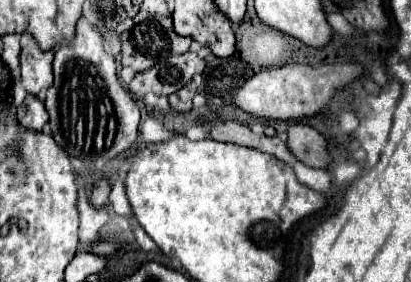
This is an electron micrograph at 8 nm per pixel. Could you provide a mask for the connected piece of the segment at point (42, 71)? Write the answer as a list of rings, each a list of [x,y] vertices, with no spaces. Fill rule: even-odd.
[[[29,37],[29,43],[21,49],[21,85],[27,93],[43,99],[41,91],[49,89],[53,83],[51,63],[53,53],[41,53],[33,37]]]

